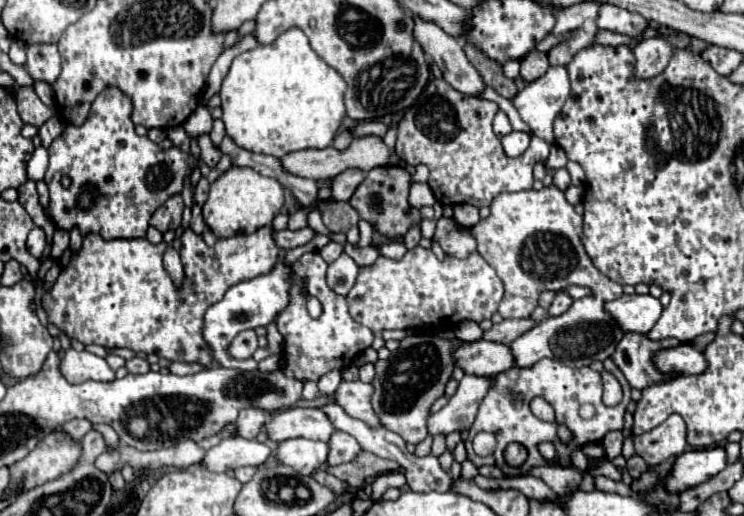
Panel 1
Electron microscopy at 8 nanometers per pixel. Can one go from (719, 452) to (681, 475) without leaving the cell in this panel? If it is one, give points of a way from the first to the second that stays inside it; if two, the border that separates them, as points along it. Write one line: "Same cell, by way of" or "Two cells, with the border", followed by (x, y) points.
Same cell, by way of (701, 468)

